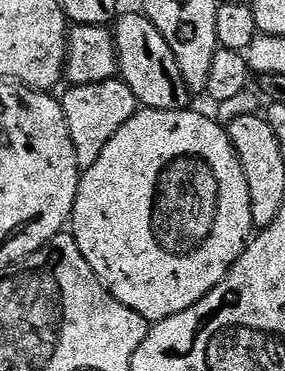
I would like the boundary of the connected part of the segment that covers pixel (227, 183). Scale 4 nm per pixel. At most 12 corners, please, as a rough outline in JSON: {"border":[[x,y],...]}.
{"border":[[137,110],[80,177],[70,233],[149,324],[254,231],[215,118]]}

